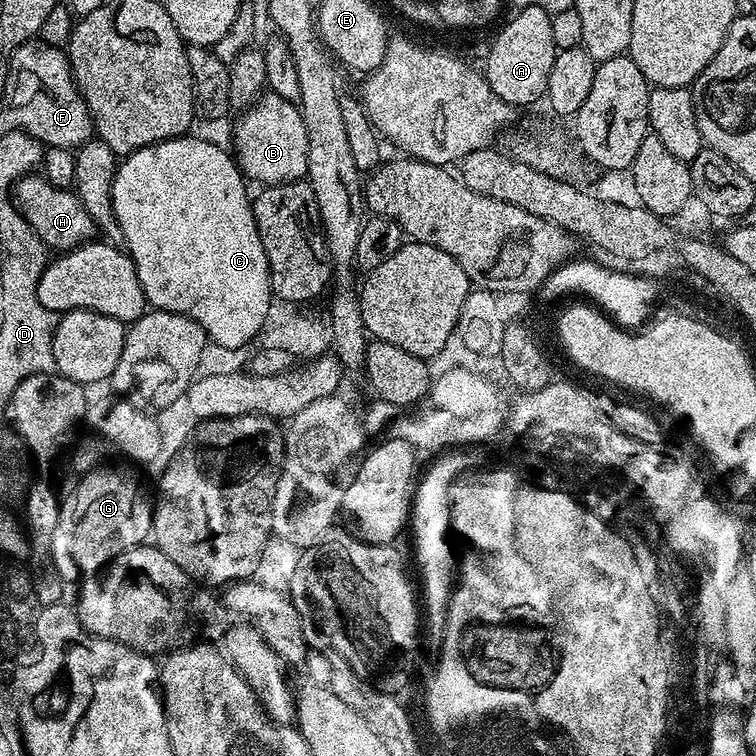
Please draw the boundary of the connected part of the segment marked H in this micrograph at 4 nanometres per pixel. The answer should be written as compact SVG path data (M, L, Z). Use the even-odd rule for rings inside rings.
M29 174L17 180L14 185L14 203L20 215L30 222L38 238L42 238L45 249L53 253L69 252L80 244L89 243L97 235L96 224L90 214L86 214L86 206L82 206L75 191L54 186L43 175Z

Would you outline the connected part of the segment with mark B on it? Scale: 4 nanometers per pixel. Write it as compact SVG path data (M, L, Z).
M268 90L259 98L253 100L237 116L232 130L234 159L249 181L257 180L257 185L271 186L274 184L287 184L289 180L307 177L310 138L306 138L306 122L302 118L299 107L293 101L284 100L278 94Z

